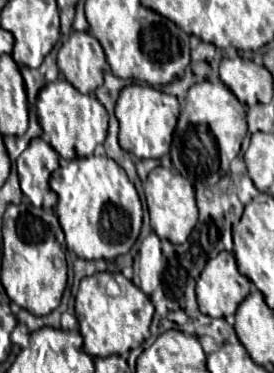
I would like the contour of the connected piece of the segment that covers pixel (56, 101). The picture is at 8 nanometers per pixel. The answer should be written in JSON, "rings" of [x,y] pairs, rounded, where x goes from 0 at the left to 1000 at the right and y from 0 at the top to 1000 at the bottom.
{"rings":[[[215,212],[172,223],[135,255],[135,319],[179,378],[179,389],[230,421],[318,421],[339,416],[339,399],[383,378],[391,362],[391,298],[354,271],[347,255],[288,249],[252,217]]]}

